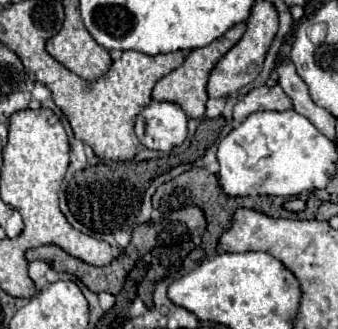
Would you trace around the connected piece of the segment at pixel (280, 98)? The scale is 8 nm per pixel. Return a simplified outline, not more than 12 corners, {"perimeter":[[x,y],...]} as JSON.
{"perimeter":[[278,85],[252,89],[234,107],[234,121],[256,111],[292,109]]}

